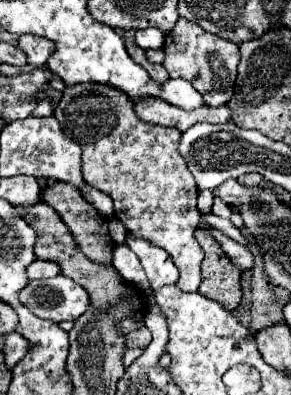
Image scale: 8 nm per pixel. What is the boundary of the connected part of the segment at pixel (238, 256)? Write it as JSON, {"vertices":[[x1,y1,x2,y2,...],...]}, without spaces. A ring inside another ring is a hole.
{"vertices":[[200,222,200,226,202,226,202,228,212,230,212,232,214,232,214,236,216,236,216,238,220,238,220,244,222,244,222,248,224,248,226,256,230,256,230,258,232,258,232,262,234,262,236,266,240,266,240,270,250,270,250,268,254,266,252,254,250,254,242,244,234,242,232,238,228,238,228,236,226,236,226,234,222,234,220,230,210,228,210,226,208,226,208,224,204,224,204,222]]}

